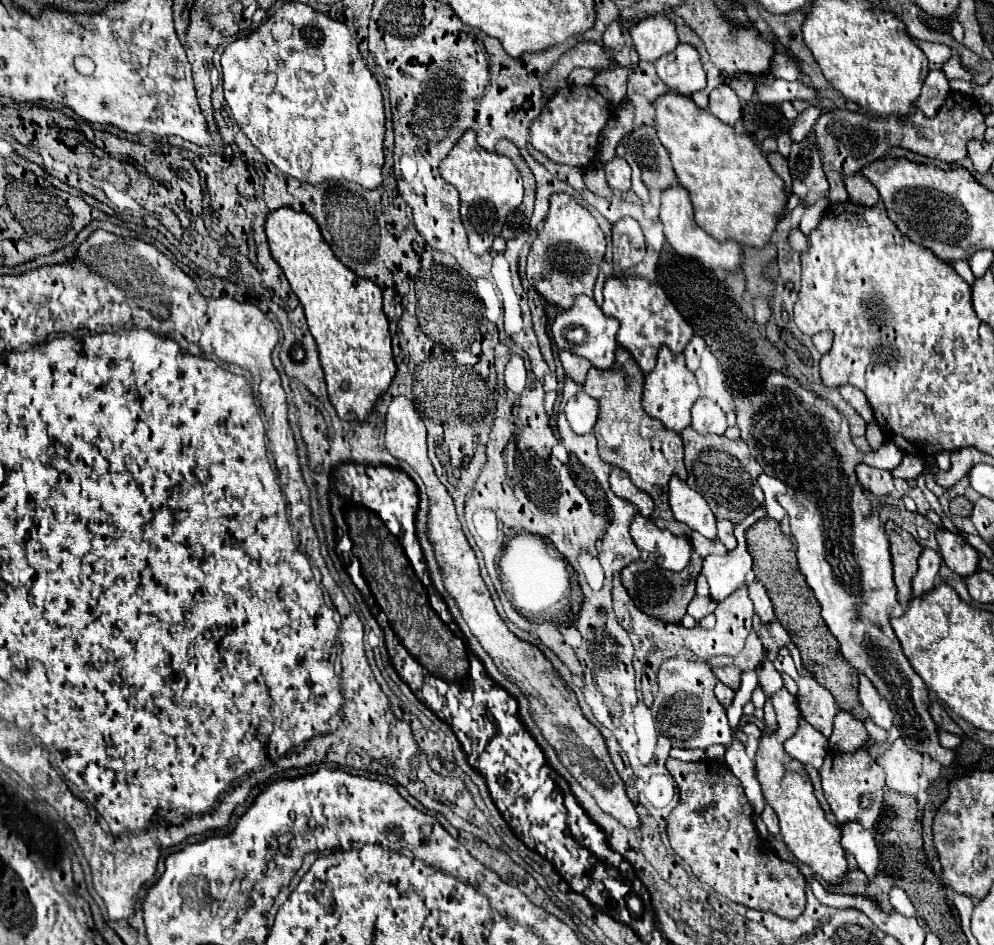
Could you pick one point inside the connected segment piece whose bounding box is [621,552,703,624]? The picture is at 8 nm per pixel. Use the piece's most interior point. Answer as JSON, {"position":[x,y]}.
{"position":[662,594]}

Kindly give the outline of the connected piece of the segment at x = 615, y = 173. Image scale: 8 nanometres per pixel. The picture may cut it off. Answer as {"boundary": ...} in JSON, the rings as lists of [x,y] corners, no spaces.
{"boundary":[[[615,156],[611,162],[605,164],[605,176],[609,186],[615,192],[627,192],[631,188],[631,166],[625,158]]]}

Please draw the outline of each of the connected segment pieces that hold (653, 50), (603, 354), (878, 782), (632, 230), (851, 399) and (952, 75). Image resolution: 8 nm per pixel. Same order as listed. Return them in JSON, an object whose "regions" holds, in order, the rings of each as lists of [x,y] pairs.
{"regions":[[[[661,14],[641,20],[637,26],[633,26],[631,38],[639,54],[639,60],[645,60],[645,62],[655,62],[663,54],[673,52],[673,48],[679,42],[675,24]]],[[[577,296],[573,306],[563,310],[551,326],[551,334],[553,334],[553,340],[559,346],[559,350],[567,350],[577,356],[583,356],[599,370],[607,370],[615,362],[615,350],[617,350],[615,334],[617,334],[617,330],[619,330],[619,322],[615,318],[605,316],[603,310],[595,304],[595,300],[587,298],[587,296]]],[[[857,750],[853,754],[829,754],[819,770],[823,794],[837,818],[839,824],[861,822],[863,828],[871,830],[881,812],[883,812],[883,788],[885,788],[885,770],[865,752]]],[[[623,218],[613,224],[613,262],[627,272],[645,256],[645,238],[641,226],[633,218]]],[[[841,386],[839,388],[841,396],[853,406],[856,412],[862,416],[862,418],[867,422],[874,421],[874,414],[872,408],[863,392],[853,386]]],[[[953,55],[949,60],[943,65],[942,68],[948,79],[963,79],[965,81],[972,81],[972,76],[967,72],[960,64],[957,56]]]]}

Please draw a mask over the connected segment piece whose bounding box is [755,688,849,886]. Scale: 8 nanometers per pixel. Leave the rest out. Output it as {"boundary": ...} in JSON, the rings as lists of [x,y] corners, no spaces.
{"boundary":[[[786,688],[781,689],[772,696],[772,704],[776,711],[778,729],[773,736],[761,736],[759,740],[759,752],[755,758],[755,770],[757,770],[757,780],[763,788],[763,796],[767,804],[777,812],[779,818],[779,828],[785,846],[795,854],[797,860],[805,862],[815,874],[819,874],[827,884],[839,886],[849,872],[847,860],[845,860],[845,850],[841,848],[841,830],[827,822],[823,808],[819,806],[813,784],[805,772],[805,766],[787,756],[783,750],[783,742],[793,736],[799,728],[799,708],[795,696],[789,693]]]}

